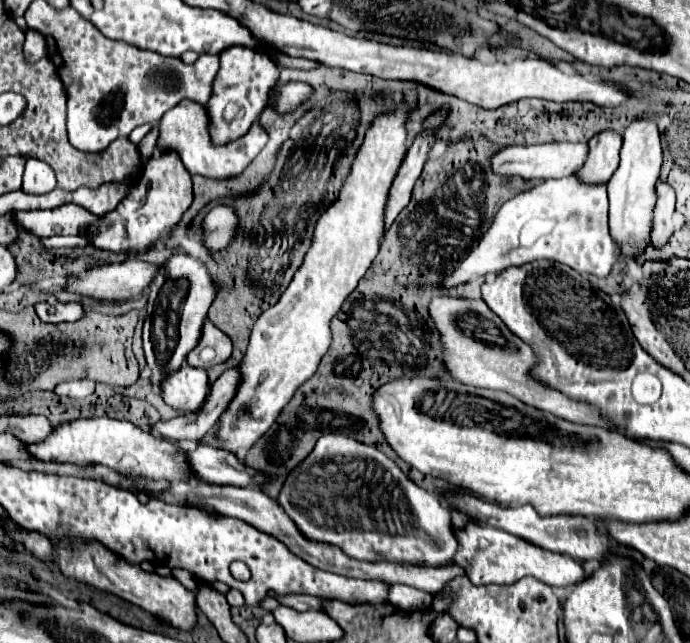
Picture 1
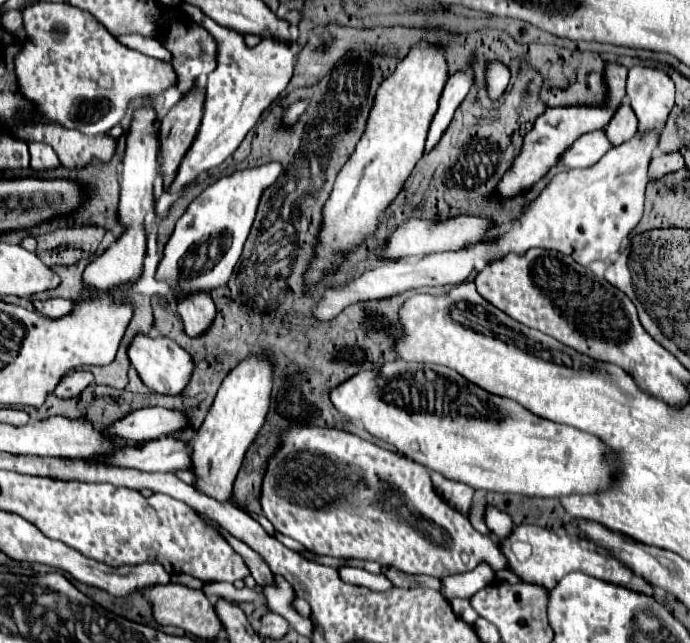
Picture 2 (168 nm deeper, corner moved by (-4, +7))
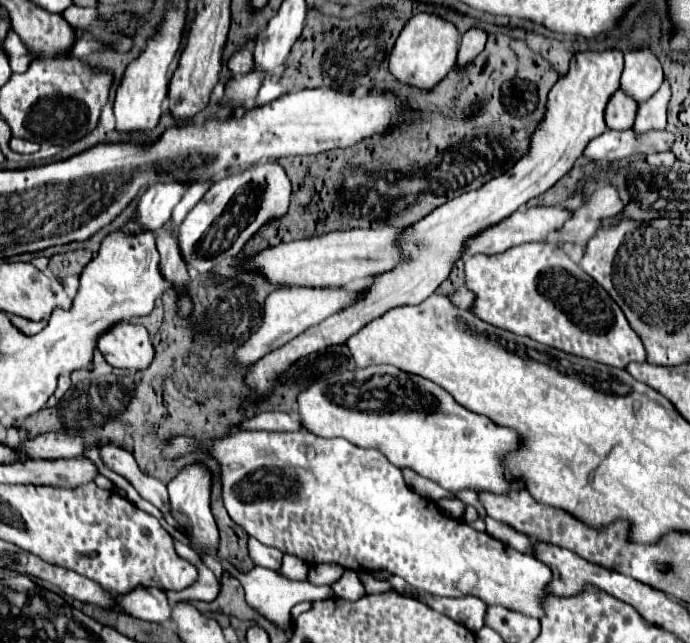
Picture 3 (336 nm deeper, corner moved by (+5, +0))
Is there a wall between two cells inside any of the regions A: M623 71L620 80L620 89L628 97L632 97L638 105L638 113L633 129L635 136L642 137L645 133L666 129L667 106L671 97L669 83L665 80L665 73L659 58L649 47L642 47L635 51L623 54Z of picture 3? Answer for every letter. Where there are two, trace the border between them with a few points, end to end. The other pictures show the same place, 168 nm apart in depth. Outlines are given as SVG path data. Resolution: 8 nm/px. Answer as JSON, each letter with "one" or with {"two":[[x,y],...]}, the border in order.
{"A":{"two":[[665,80],[647,100],[639,104]]}}

